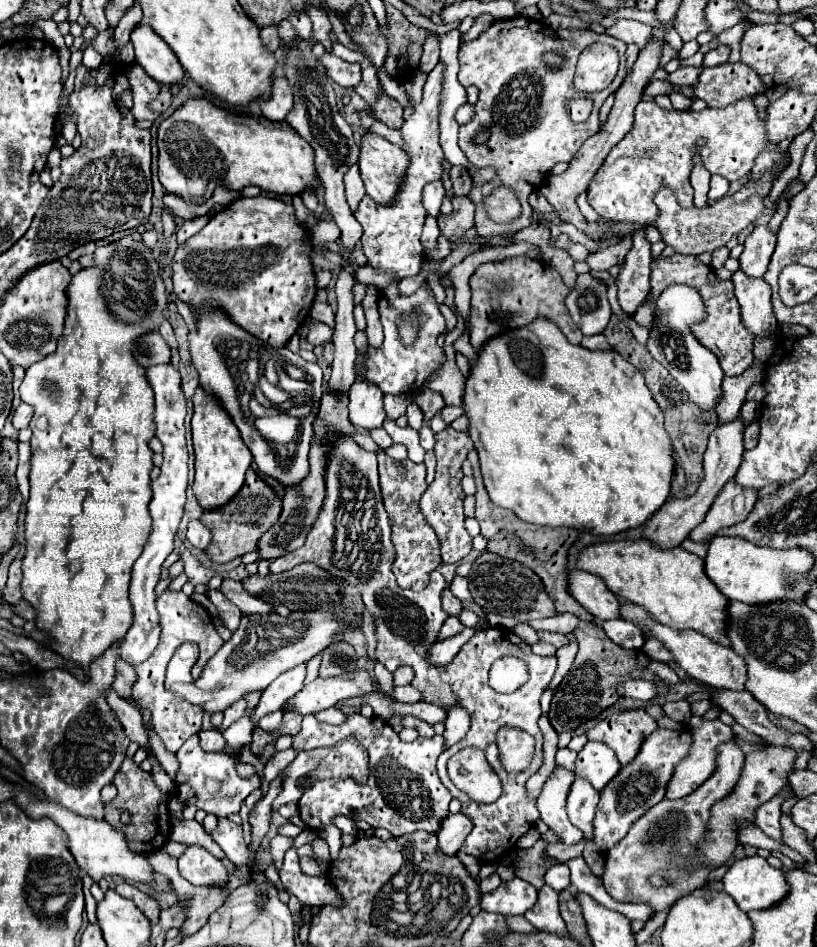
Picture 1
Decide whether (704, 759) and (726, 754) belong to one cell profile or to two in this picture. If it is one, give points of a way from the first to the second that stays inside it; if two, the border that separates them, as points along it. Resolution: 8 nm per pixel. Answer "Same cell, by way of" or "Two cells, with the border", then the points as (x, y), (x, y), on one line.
Two cells, with the border (664, 799), (679, 800), (684, 798), (684, 796), (694, 792), (701, 783), (708, 780), (716, 769), (716, 748), (724, 742), (734, 739)

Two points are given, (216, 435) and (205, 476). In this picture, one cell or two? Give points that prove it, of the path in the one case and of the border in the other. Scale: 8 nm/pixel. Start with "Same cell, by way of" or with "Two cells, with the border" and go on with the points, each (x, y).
Same cell, by way of (202, 475)

